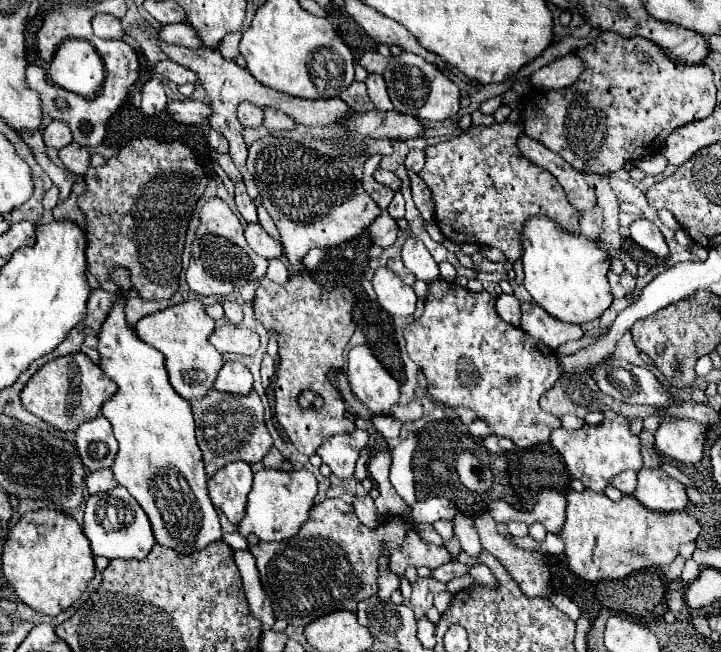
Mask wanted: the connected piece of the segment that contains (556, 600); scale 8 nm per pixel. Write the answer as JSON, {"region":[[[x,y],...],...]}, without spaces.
{"region":[[[551,593],[551,595],[549,595],[549,601],[551,601],[559,611],[563,611],[569,619],[573,619],[573,621],[579,619],[581,611],[579,611],[579,607],[577,607],[567,595],[563,595],[563,593]]]}

